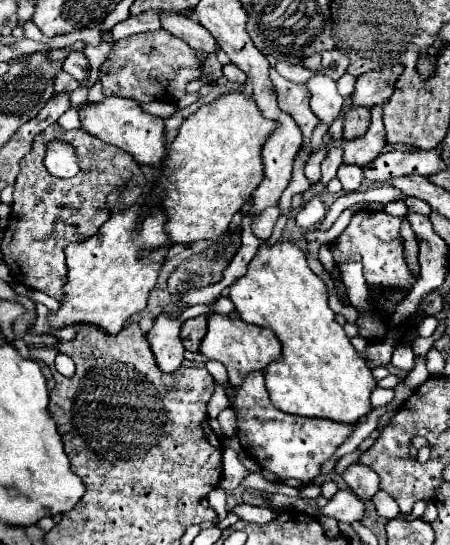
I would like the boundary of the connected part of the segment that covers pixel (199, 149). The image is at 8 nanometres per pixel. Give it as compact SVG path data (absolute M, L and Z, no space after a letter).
M234 90L188 116L176 140L168 146L160 180L152 186L148 198L162 206L168 216L166 234L172 246L220 240L228 232L234 214L262 182L260 150L276 122L266 120L254 104L244 92Z

